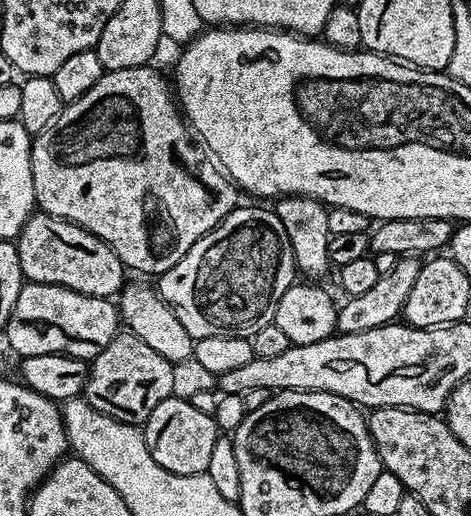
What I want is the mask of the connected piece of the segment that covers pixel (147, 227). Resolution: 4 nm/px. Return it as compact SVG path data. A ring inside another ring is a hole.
M147 65L136 69L116 69L103 73L100 81L96 81L96 85L92 85L92 89L88 89L88 93L84 93L84 97L65 104L60 117L56 117L56 121L52 121L52 125L48 125L48 129L33 136L30 145L30 164L32 165L34 201L41 210L48 212L49 215L72 221L83 227L85 231L90 231L96 237L103 239L120 257L123 267L131 272L143 271L146 275L157 277L168 269L172 269L172 265L176 265L176 261L180 261L184 257L184 253L188 253L188 249L192 249L192 245L196 245L196 241L200 241L200 237L204 237L229 211L239 206L240 191L211 162L207 152L196 142L195 136L176 102L175 92L172 90L167 76L165 79L160 72L153 71L152 68L153 66Z

